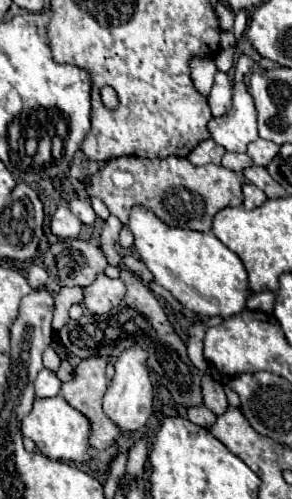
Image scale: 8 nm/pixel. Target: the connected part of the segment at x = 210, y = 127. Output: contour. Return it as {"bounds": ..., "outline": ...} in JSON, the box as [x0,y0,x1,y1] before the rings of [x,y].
{"bounds":[207,73,257,153],"outline":[[[235,73],[231,111],[207,123],[207,131],[211,139],[217,145],[225,147],[225,151],[233,151],[233,153],[245,153],[247,145],[257,139],[255,105],[247,91],[247,85],[241,79],[243,75]]]}

